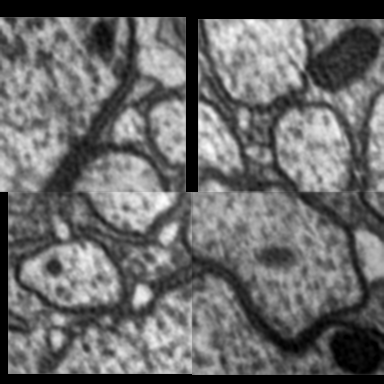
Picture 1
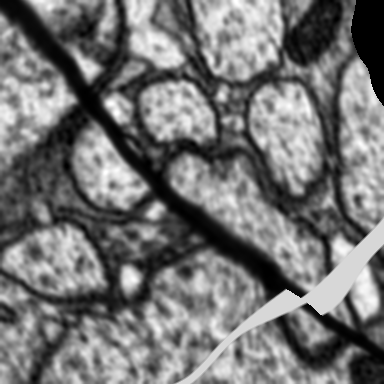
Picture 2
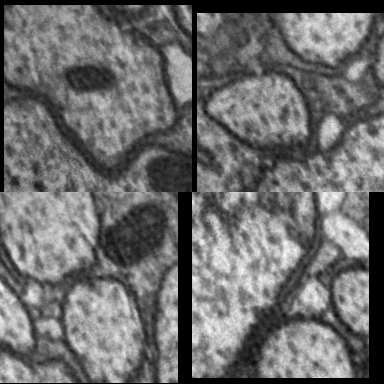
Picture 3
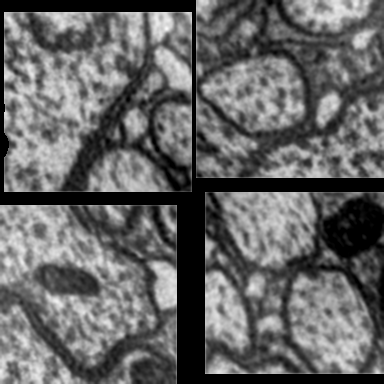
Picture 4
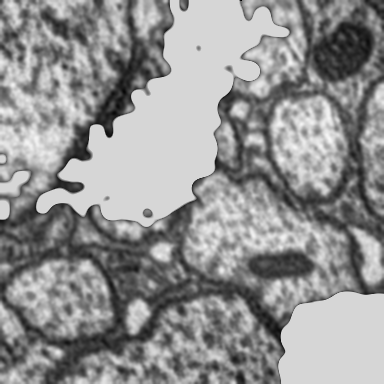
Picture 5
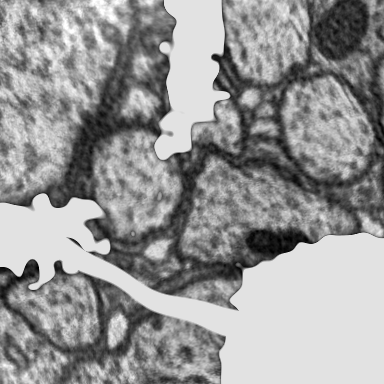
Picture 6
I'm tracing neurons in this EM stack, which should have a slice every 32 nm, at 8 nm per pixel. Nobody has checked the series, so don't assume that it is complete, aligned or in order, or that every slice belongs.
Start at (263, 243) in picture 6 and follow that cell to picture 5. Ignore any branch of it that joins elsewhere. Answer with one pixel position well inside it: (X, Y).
(301, 271)

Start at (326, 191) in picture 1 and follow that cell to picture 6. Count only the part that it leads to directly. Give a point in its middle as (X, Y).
(333, 132)

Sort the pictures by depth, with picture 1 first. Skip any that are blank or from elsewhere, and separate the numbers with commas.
1, 2, 3, 4, 5, 6

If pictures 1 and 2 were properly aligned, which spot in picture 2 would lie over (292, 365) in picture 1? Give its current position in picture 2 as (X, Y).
(307, 375)

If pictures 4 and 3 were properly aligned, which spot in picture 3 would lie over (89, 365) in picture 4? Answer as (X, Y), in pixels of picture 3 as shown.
(109, 164)

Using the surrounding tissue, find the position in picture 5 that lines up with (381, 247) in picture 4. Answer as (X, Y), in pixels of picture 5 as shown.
(366, 70)

